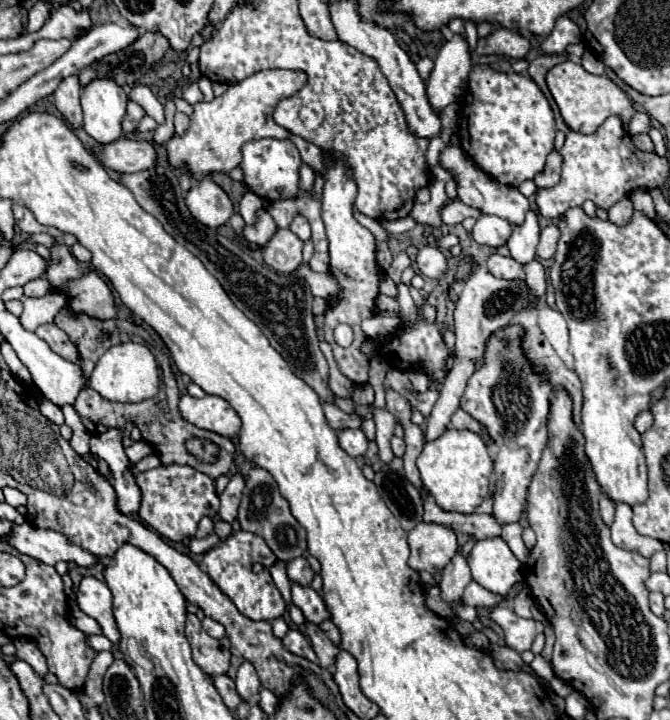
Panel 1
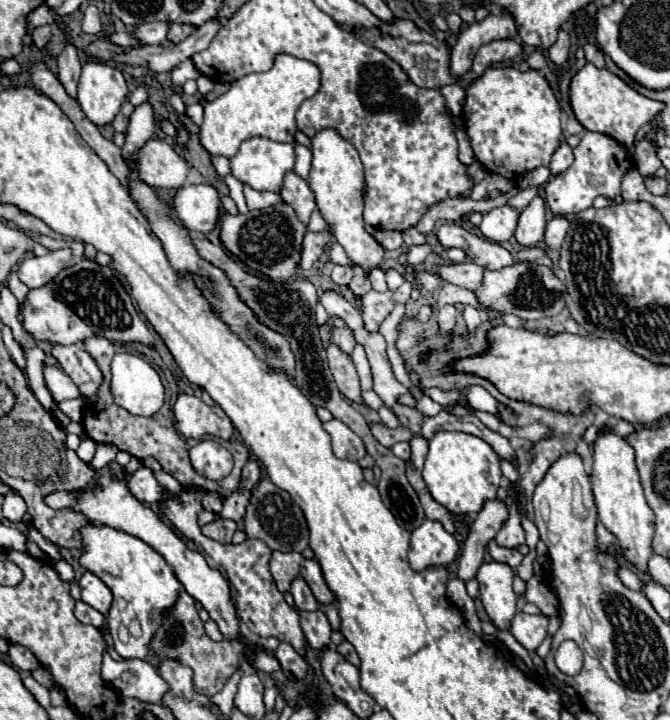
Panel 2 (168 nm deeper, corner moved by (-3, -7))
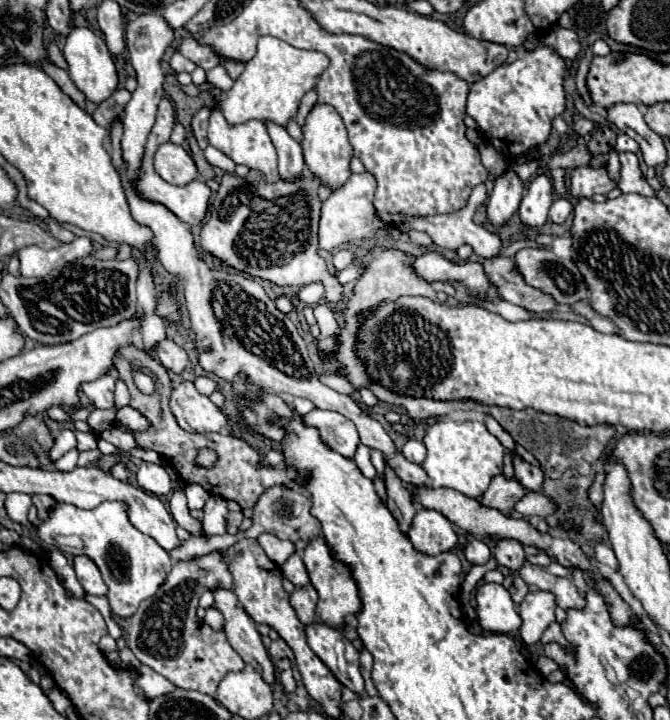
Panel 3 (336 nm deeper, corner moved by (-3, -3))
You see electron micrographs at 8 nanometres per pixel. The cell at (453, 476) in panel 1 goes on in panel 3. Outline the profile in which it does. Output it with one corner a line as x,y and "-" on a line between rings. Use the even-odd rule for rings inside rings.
435,422
427,428
423,444
427,446
427,456
421,466
427,472
433,488
451,488
469,498
479,498
491,484
493,476
503,472
505,448
483,422

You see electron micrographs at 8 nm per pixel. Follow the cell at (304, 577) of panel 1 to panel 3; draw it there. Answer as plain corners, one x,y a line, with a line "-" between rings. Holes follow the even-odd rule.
319,536
317,540
309,542
309,546
303,550
303,562
307,566
309,578
313,588
319,594
319,602
317,602
317,618
333,628
343,628
345,616
347,614
357,614
361,610
361,600
357,596
357,586
351,578
351,572
345,564
339,564
333,560
333,556
329,554
329,548
325,544
325,540

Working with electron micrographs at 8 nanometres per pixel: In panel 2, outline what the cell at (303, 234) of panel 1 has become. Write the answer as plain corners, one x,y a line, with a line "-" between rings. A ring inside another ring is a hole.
295,170
285,174
283,180
283,188
281,188
281,196
287,204
293,206
293,210
301,216
301,220
305,220
305,224
309,222
311,212
315,210
315,196
307,184
307,180
303,180
301,176
295,174

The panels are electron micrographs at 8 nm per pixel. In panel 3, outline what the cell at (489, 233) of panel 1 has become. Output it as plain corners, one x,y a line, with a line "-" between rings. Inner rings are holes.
505,172
495,180
495,188
487,200
487,218
495,228
503,228
517,212
523,198
523,182
513,174

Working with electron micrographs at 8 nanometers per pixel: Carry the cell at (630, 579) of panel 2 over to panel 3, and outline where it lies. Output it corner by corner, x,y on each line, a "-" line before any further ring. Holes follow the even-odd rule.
603,542
595,544
595,558
601,562
601,564
607,564
611,566
613,570
617,570
617,558
613,556
613,550
609,546
605,546

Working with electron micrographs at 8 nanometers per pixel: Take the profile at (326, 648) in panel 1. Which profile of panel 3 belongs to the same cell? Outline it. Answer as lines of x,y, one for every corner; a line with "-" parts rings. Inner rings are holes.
303,586
303,588
295,588
295,592
291,594
291,604
299,616
299,620
309,626
309,624
317,624
319,620
315,618
315,608
317,608
317,592
315,588

